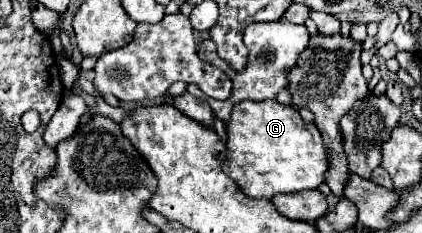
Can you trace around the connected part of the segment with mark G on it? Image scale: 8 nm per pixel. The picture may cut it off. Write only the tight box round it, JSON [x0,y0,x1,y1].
[225,101,329,199]

